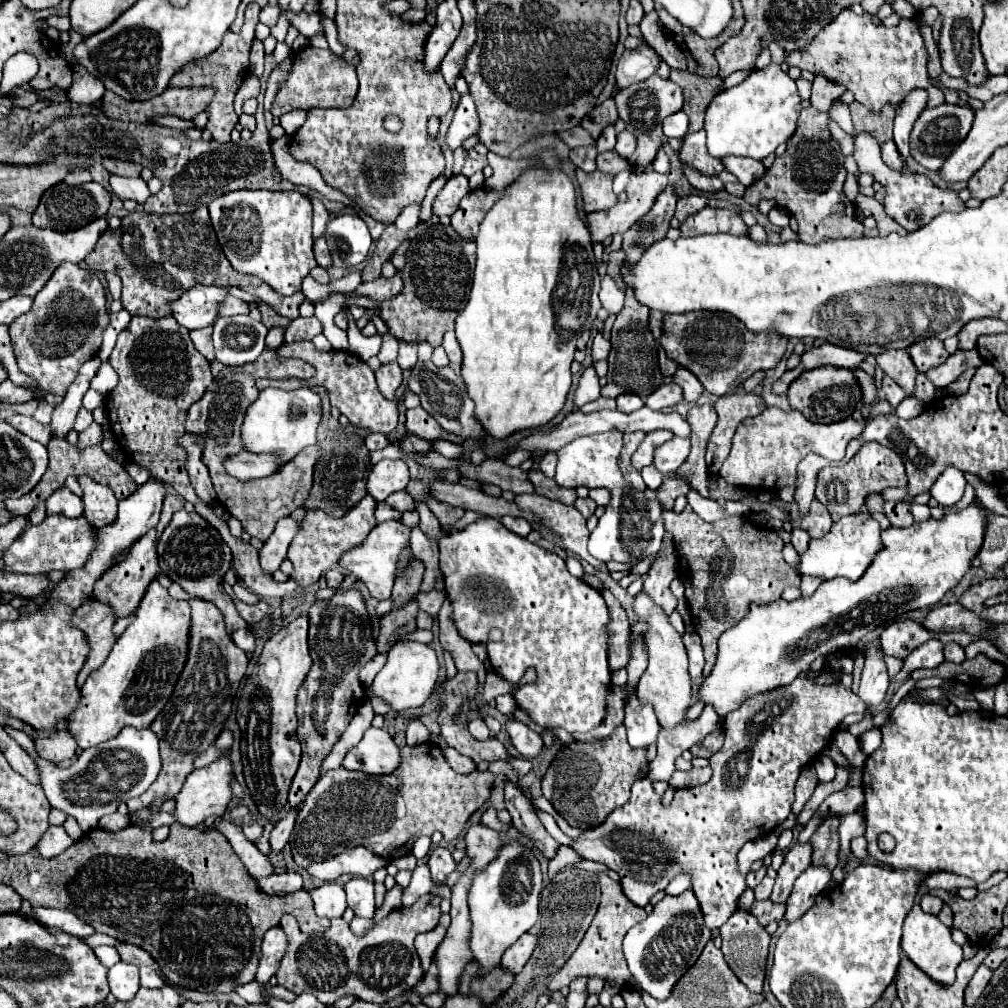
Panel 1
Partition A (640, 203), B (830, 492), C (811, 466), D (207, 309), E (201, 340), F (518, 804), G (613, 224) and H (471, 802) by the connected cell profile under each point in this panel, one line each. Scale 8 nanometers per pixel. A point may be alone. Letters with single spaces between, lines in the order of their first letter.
A G
B
C
D
E
F
H

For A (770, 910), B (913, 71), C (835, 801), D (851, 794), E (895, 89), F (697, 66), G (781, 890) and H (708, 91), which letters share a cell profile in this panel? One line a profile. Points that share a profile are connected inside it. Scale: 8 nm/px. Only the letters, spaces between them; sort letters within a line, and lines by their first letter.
A
B E
C D
F
G
H

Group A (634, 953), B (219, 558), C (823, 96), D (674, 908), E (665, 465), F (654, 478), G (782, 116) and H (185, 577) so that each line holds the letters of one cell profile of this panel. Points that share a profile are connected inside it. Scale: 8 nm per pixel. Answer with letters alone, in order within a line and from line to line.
A D
B H
C
E
F
G

